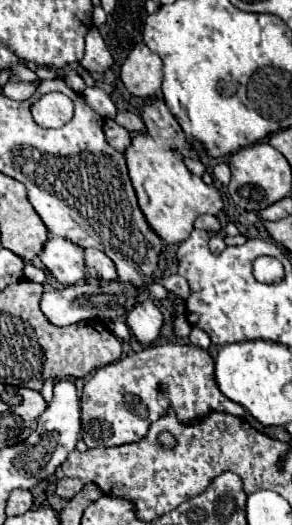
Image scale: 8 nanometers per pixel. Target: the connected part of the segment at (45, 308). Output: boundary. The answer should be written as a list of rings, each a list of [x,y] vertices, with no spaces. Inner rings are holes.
[[[113,280],[109,284],[75,284],[75,286],[65,286],[63,290],[45,290],[41,300],[39,300],[39,308],[45,314],[45,318],[55,324],[55,326],[69,326],[69,324],[77,324],[83,320],[99,320],[103,324],[123,318],[127,312],[133,310],[137,298],[137,290],[129,284],[121,284],[119,280]]]

